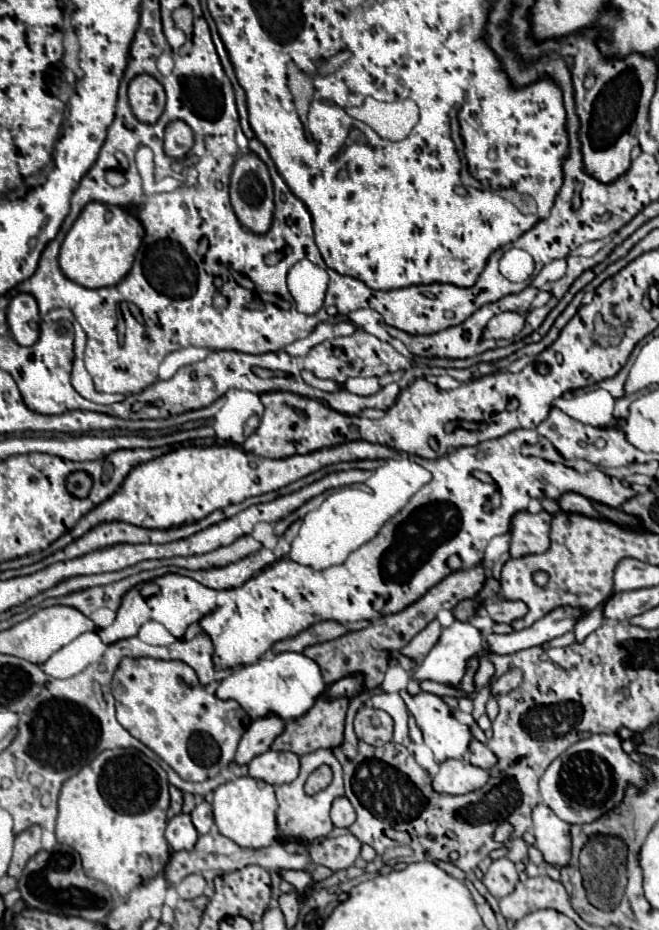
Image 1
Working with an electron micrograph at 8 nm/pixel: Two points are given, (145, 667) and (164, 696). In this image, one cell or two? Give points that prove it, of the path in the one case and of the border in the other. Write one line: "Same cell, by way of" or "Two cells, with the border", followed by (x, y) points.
Same cell, by way of (166, 675)

